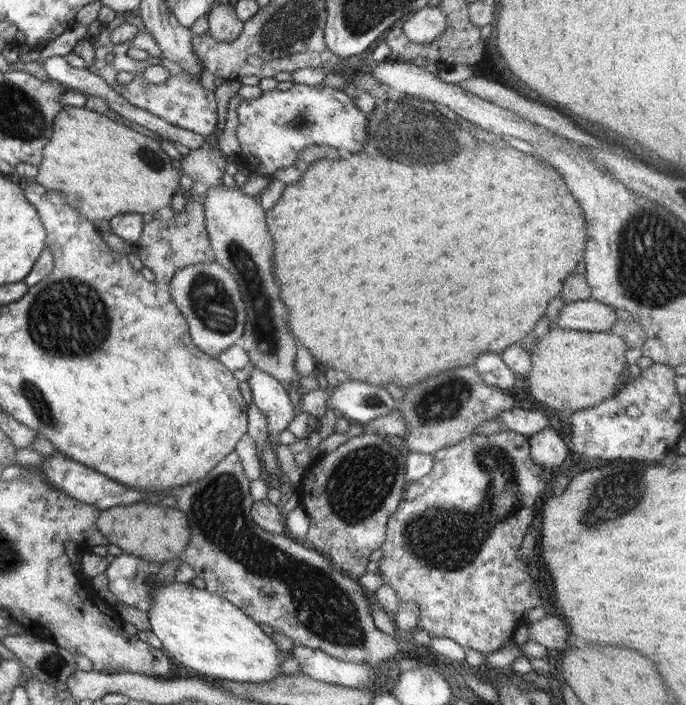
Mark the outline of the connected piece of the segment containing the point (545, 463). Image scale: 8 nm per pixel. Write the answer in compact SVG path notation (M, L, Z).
M554 428L542 429L529 437L532 461L540 466L552 468L572 458L568 444Z

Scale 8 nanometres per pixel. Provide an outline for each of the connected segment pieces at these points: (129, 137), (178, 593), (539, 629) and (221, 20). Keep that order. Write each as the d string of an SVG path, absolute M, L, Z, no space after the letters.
M63 107L53 120L53 132L44 145L42 156L34 182L58 192L68 205L76 208L92 224L122 214L154 213L157 217L168 214L174 194L182 190L181 173L172 166L171 157L158 141L86 107Z
M178 581L162 585L153 594L147 615L149 630L162 641L161 650L184 664L194 676L262 684L284 675L281 651L273 638L237 606L206 589Z
M546 615L540 620L527 623L528 641L562 653L568 648L568 630L569 626L556 615Z
M217 3L206 15L209 22L209 35L220 42L232 42L243 31L243 24L236 16L233 3Z

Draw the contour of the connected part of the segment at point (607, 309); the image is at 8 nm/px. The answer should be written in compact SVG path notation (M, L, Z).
M593 299L564 304L559 313L560 328L580 332L610 332L618 320L614 308Z

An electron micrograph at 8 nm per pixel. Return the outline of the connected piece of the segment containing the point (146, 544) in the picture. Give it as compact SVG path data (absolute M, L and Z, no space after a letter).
M138 502L101 510L96 524L109 542L119 546L123 552L152 562L165 563L180 558L191 538L191 528L184 512L162 504Z

